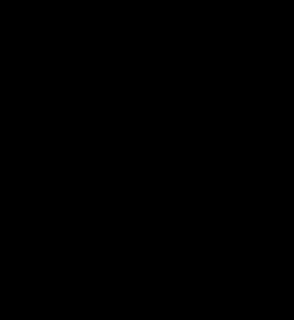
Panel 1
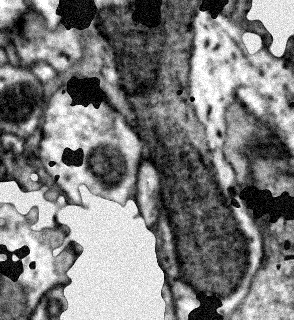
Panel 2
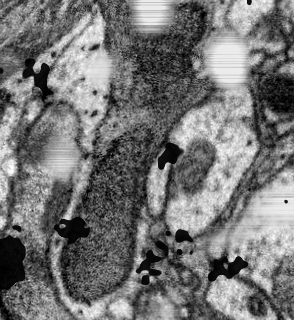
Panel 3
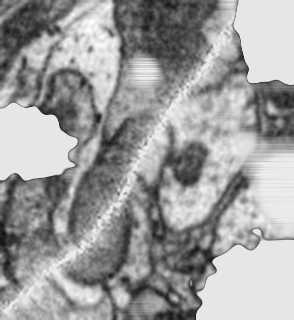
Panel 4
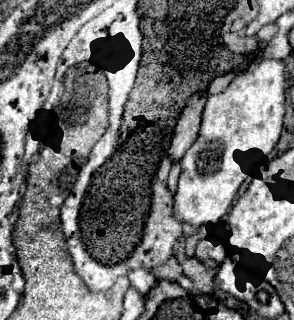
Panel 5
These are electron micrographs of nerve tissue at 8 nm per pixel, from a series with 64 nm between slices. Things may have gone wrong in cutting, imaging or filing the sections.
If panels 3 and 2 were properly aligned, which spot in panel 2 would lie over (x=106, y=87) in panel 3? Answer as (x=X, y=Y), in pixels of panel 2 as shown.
(x=192, y=88)

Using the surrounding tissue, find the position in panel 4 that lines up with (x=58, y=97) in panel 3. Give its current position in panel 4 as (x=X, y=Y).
(x=69, y=72)

